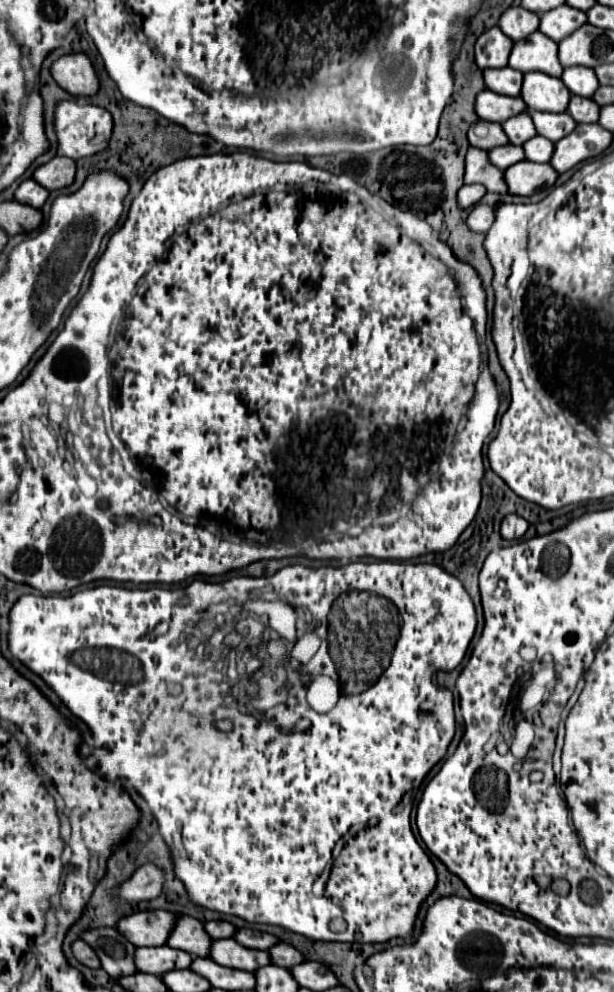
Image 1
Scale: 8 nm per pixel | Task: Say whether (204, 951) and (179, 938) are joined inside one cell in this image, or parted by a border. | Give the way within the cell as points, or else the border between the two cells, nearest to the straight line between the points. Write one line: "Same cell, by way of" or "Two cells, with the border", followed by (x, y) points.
Same cell, by way of (191, 944)

